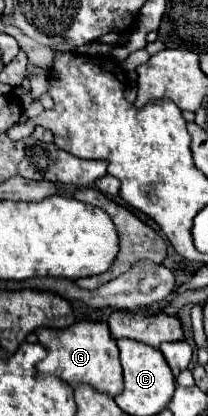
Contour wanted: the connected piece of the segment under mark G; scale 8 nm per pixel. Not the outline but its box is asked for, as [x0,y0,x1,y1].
[36,321,124,397]

